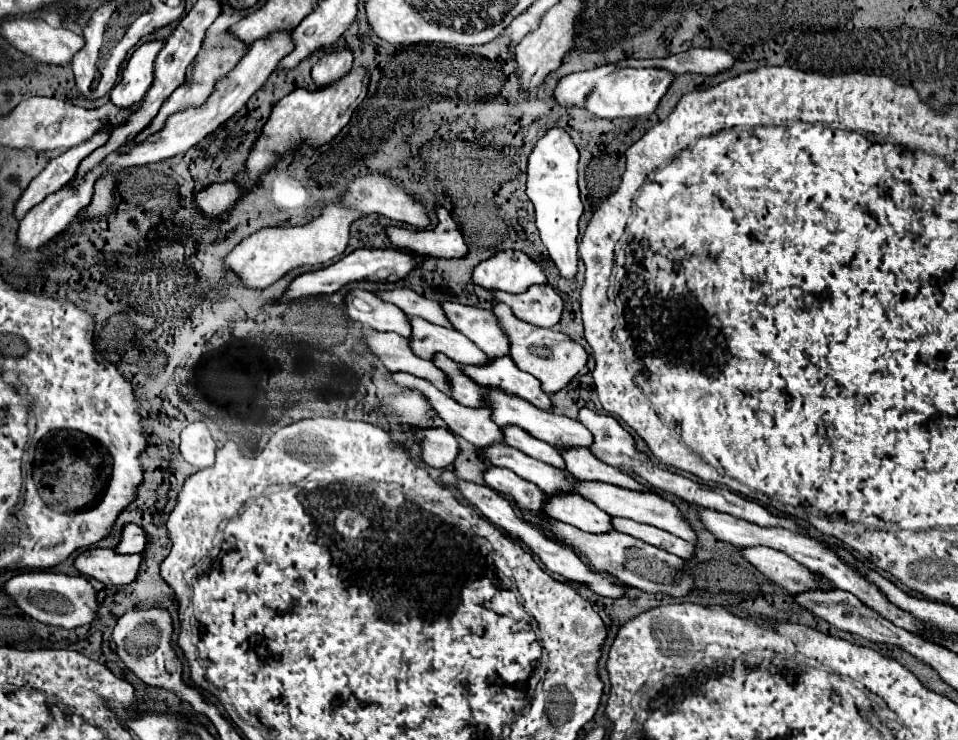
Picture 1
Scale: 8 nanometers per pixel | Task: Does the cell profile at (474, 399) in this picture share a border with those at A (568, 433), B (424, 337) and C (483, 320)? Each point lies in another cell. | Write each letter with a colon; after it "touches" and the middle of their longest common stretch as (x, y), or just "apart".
A: touches (482, 395)
B: touches (445, 355)
C: apart

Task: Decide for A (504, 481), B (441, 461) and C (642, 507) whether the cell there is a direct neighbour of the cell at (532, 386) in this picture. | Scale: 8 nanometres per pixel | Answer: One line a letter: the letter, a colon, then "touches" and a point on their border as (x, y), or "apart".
A: apart
B: apart
C: apart

